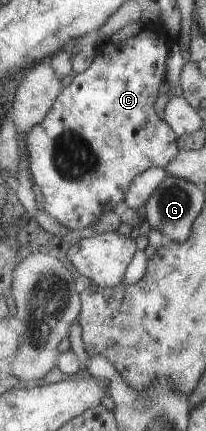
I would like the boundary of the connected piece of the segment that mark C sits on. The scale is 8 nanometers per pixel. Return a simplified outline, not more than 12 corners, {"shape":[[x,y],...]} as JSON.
{"shape":[[168,42],[97,45],[26,139],[42,208],[89,232],[180,150]]}

